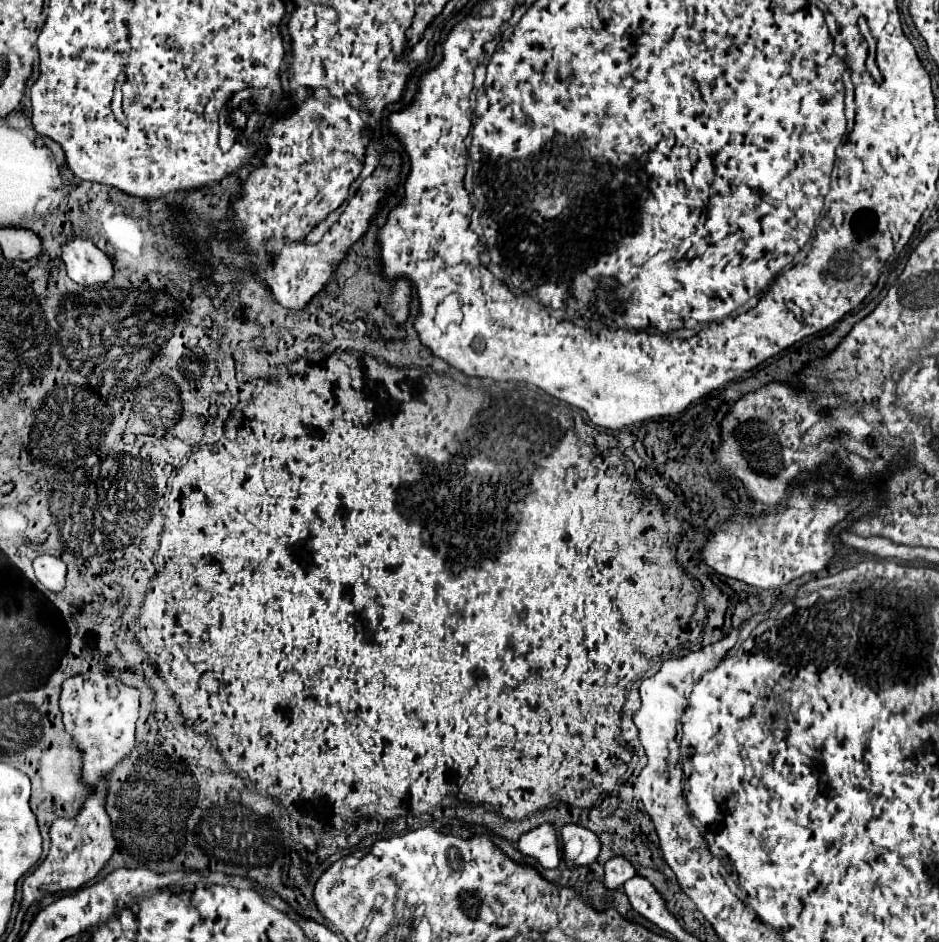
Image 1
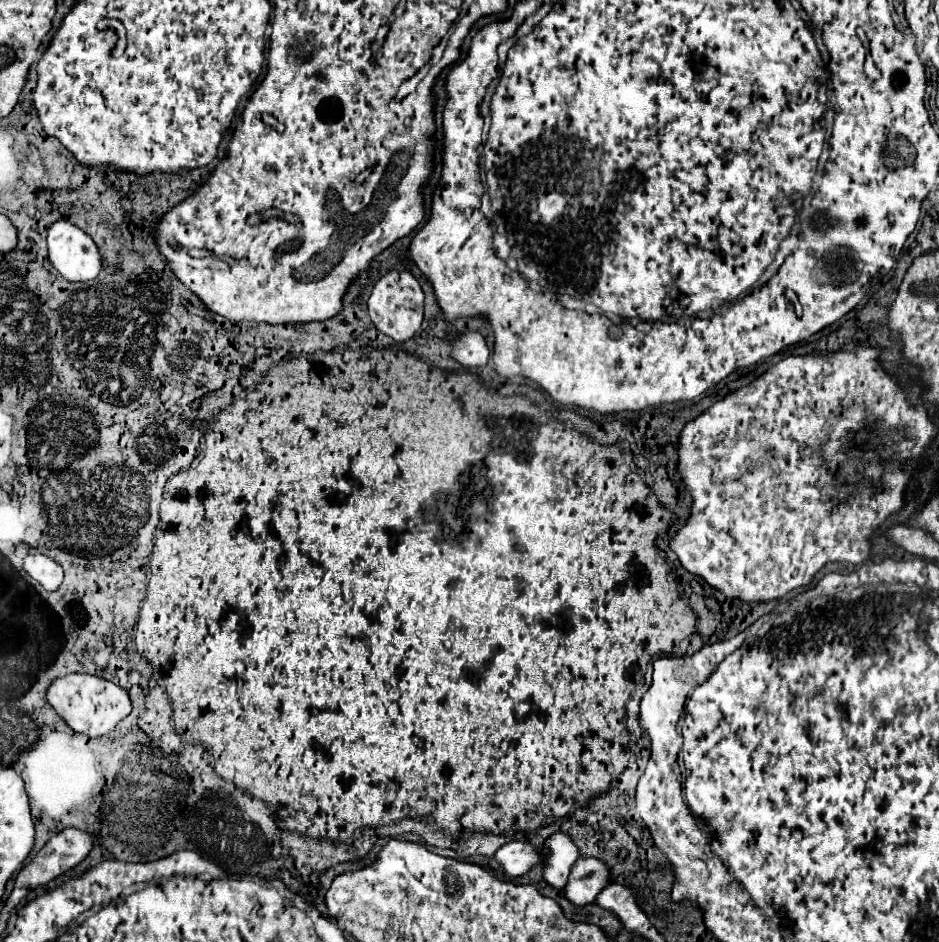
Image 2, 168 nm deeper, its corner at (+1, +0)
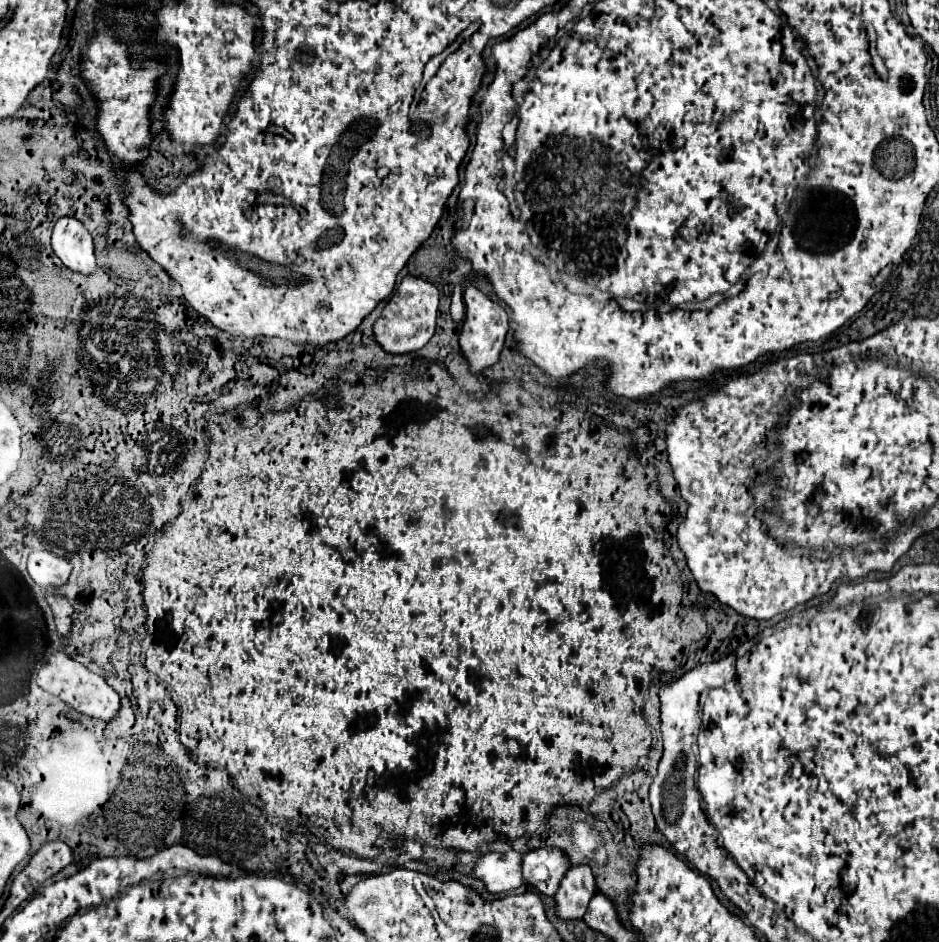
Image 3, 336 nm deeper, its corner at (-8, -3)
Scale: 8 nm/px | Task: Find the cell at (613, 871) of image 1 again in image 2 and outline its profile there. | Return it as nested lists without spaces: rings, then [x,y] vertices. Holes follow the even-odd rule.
[[[582,857],[572,865],[562,895],[576,907],[584,907],[588,903],[594,903],[596,895],[608,885],[608,881],[610,881],[610,871],[606,863],[602,863],[600,859]]]

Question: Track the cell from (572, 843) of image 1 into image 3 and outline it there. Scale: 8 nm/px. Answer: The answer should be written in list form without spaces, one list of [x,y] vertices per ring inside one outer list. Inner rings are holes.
[[[539,848],[523,856],[523,878],[545,896],[559,890],[561,878],[571,868],[571,860],[559,848]]]

